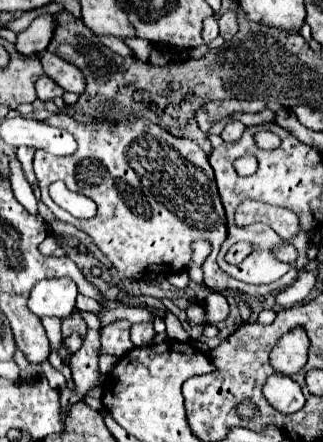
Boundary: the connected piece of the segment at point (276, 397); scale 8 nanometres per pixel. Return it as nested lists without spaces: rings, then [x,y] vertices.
[[[282,373],[270,375],[270,379],[266,379],[266,385],[262,387],[262,393],[268,399],[268,403],[282,415],[296,413],[306,403],[302,389]]]

